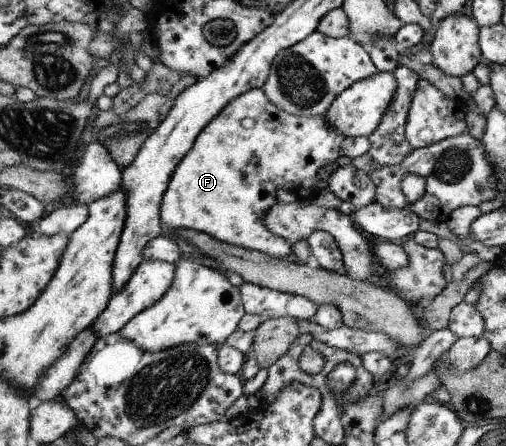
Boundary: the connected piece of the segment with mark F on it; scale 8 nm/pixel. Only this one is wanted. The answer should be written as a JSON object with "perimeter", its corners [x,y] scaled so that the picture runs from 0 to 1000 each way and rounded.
{"perimeter":[[[516,197],[496,200],[472,217],[464,217],[460,226],[445,235],[441,249],[433,251],[433,258],[393,298],[393,307],[385,316],[377,339],[370,343],[358,357],[354,370],[350,370],[346,383],[338,392],[330,426],[318,446],[316,469],[314,469],[314,496],[318,496],[318,509],[328,518],[370,518],[374,513],[381,518],[393,518],[393,522],[405,522],[431,540],[449,545],[453,549],[474,552],[486,558],[498,558],[516,563],[516,567],[526,567],[540,578],[565,581],[575,578],[577,549],[569,545],[567,538],[553,534],[532,518],[522,504],[524,478],[540,464],[540,460],[563,460],[579,453],[593,457],[611,455],[632,428],[626,419],[626,406],[634,399],[626,399],[628,383],[646,370],[662,365],[662,361],[678,350],[678,339],[674,339],[674,325],[682,316],[682,303],[674,303],[650,271],[646,271],[644,258],[626,260],[587,260],[559,249],[540,233],[536,224],[524,215],[524,209]]]}

